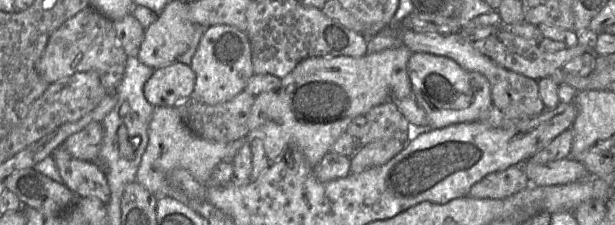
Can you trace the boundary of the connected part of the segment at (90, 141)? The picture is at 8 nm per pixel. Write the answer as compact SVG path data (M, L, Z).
M93 122L83 130L70 136L61 146L73 158L97 163L103 133L102 123Z

